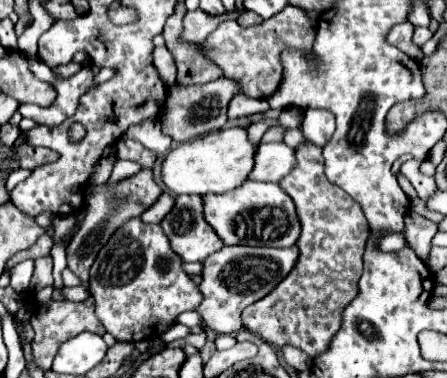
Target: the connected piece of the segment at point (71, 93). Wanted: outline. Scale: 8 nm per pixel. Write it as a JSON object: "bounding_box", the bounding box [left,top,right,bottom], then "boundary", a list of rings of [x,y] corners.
{"bounding_box":[18,57,98,126],"boundary":[[[29,57],[30,69],[42,81],[50,83],[57,92],[56,100],[48,108],[40,106],[18,106],[18,112],[24,118],[36,120],[36,124],[46,124],[46,126],[56,126],[64,122],[64,118],[72,116],[72,112],[78,106],[78,98],[94,86],[94,76],[98,74],[98,68],[94,64],[82,66],[78,74],[72,78],[62,78],[56,76],[46,64],[40,62],[38,58]]]}

